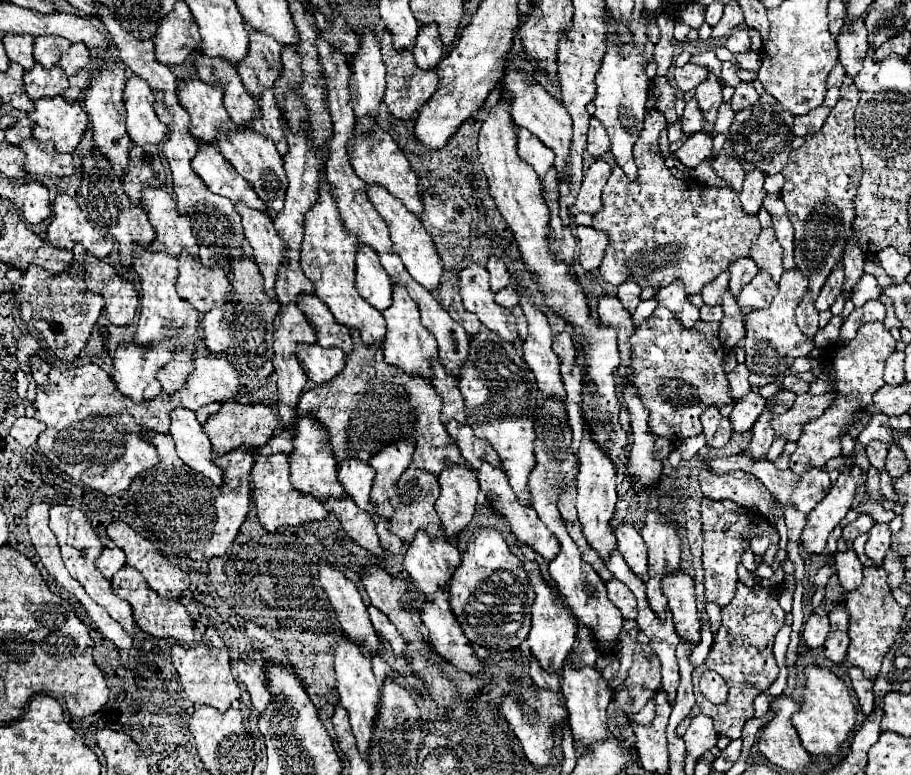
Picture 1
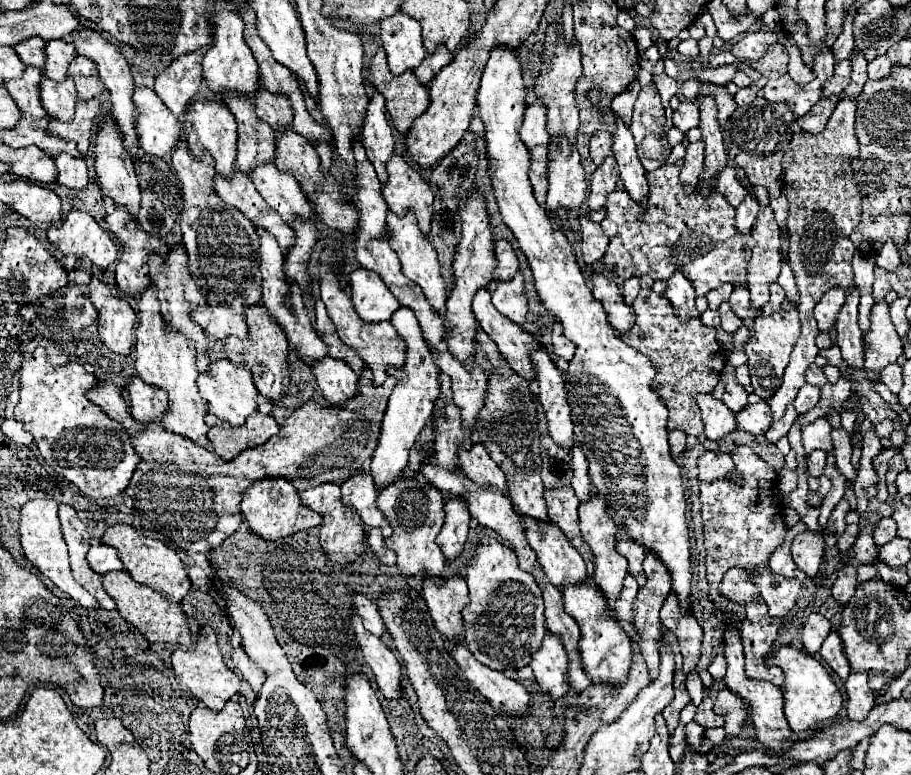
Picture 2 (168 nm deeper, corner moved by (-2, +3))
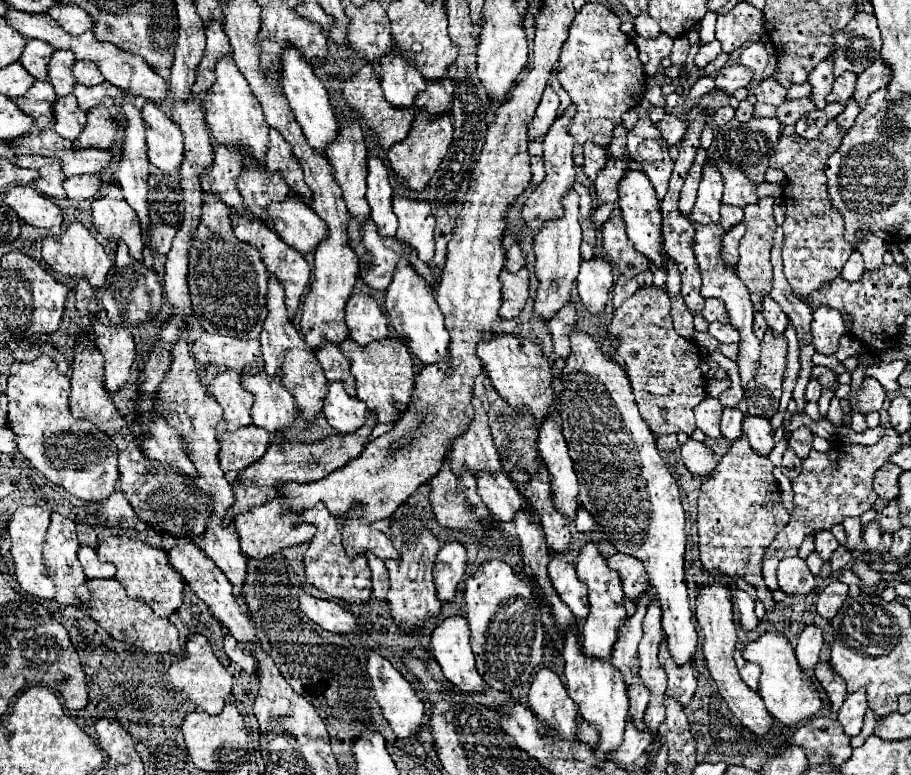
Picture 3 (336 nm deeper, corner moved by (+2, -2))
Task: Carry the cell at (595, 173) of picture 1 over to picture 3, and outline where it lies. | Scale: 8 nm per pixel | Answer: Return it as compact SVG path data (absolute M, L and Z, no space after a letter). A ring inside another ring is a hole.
M608 161L594 181L596 197L600 203L614 203L618 197L618 185L630 167L624 161Z

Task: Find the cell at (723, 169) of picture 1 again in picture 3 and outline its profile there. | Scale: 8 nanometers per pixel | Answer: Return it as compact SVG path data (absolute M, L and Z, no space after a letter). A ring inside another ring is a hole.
M722 205L720 213L722 213L720 225L724 227L724 231L732 229L734 225L738 225L742 221L742 217L744 217L744 211L740 207L734 207L734 205Z

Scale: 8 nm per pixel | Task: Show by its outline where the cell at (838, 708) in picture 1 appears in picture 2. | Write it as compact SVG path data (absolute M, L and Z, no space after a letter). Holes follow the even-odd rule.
M782 646L780 650L772 652L768 656L768 664L776 664L784 672L784 714L790 724L790 728L796 734L812 734L814 730L826 726L842 708L842 692L834 684L828 670L810 654L804 654L800 650L794 650L790 646Z

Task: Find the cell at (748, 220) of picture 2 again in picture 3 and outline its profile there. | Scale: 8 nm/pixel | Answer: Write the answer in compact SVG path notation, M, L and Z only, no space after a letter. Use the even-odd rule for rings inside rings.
M736 225L736 229L730 229L724 239L722 239L722 259L728 265L736 265L738 263L738 241L744 235L744 225Z

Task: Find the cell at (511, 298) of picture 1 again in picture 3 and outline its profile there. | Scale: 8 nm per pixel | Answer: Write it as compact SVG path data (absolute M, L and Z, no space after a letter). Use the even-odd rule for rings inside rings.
M522 267L518 273L502 271L500 273L502 281L502 307L500 307L500 317L512 319L516 317L528 299L528 267Z

